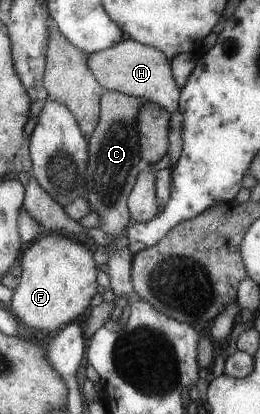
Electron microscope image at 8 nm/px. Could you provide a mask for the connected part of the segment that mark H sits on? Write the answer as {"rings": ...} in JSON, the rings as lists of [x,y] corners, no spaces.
{"rings":[[[129,39],[86,55],[87,67],[103,91],[118,91],[138,97],[171,113],[177,110],[180,88],[172,78],[169,60],[159,50]]]}

